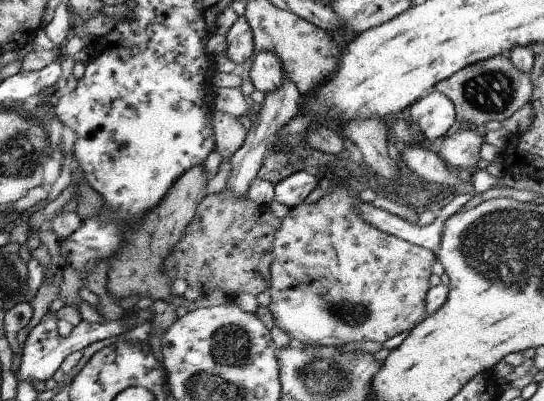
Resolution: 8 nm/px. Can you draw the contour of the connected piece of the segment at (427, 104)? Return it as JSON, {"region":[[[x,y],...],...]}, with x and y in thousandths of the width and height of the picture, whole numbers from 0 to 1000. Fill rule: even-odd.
{"region":[[[790,224],[759,257],[744,282],[783,349],[803,357],[838,309],[836,277],[825,244]]]}

